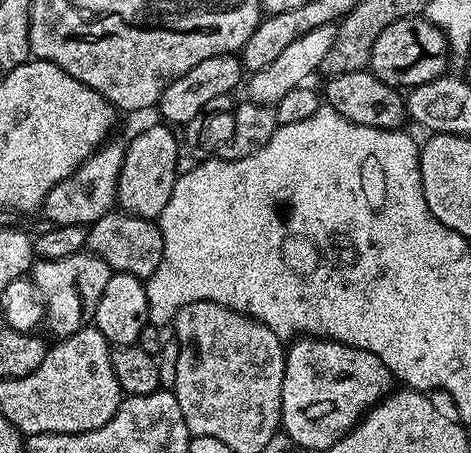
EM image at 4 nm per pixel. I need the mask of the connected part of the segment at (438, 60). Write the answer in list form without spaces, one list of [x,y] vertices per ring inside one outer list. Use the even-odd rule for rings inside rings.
[[[408,16],[399,22],[391,22],[391,26],[387,26],[379,38],[375,38],[375,46],[371,46],[368,71],[387,86],[408,90],[446,75],[448,68],[445,67],[449,60],[449,43],[437,26],[421,16]]]

